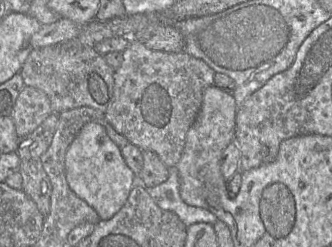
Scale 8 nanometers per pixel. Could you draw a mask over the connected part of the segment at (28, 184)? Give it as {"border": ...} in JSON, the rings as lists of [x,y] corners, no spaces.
{"border":[[[21,159],[18,171],[22,176],[22,190],[35,202],[43,216],[48,215],[52,185],[40,159]]]}

